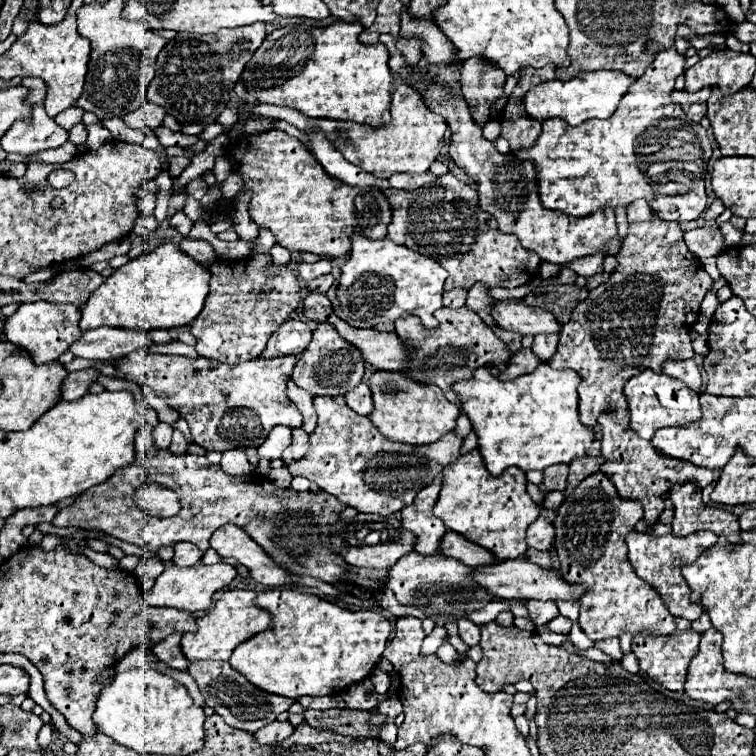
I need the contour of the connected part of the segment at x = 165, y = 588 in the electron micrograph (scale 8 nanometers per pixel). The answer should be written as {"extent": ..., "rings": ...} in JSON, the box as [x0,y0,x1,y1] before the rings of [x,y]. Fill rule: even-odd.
{"extent":[144,562,237,612],"rings":[[[217,562],[211,566],[205,564],[195,564],[189,568],[179,568],[177,564],[167,564],[163,574],[155,580],[155,586],[144,592],[146,604],[149,606],[169,606],[169,608],[179,608],[179,610],[187,610],[187,612],[199,612],[199,610],[207,610],[211,606],[213,594],[217,590],[223,590],[225,586],[229,586],[229,582],[237,576],[235,566],[227,564],[227,562]]]}

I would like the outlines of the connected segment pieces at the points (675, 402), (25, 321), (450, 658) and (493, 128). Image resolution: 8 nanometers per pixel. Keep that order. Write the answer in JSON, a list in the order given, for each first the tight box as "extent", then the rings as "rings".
[{"extent":[625,370,701,440],"rings":[[[643,370],[641,374],[633,376],[625,384],[625,398],[629,404],[629,412],[631,412],[631,426],[645,440],[651,440],[659,428],[685,426],[685,424],[691,424],[697,418],[701,418],[699,394],[689,390],[677,378],[669,378],[665,374],[655,374],[653,370]]]},{"extent":[5,302,83,364],"rings":[[[33,302],[21,304],[17,312],[5,320],[5,338],[21,348],[25,348],[33,362],[45,364],[57,360],[69,346],[81,338],[83,330],[79,328],[79,308],[73,304],[55,304],[55,302]]]},{"extent":[436,642,457,664],"rings":[[[446,642],[437,650],[436,655],[441,661],[451,664],[455,660],[457,652],[449,642]]]},{"extent":[483,120,501,141],"rings":[[[497,120],[488,121],[483,128],[483,136],[489,141],[494,141],[501,136],[501,124]]]}]

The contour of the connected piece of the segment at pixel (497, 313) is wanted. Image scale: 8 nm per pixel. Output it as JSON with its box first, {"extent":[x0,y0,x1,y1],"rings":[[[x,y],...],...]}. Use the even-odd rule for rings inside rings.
{"extent":[493,300,561,336],"rings":[[[517,300],[497,302],[493,308],[493,318],[497,326],[519,332],[521,336],[555,334],[561,330],[561,322],[557,322],[553,314],[549,314],[543,308],[531,308]]]}

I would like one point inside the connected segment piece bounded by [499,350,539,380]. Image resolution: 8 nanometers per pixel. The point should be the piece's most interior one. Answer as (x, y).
(524, 361)

